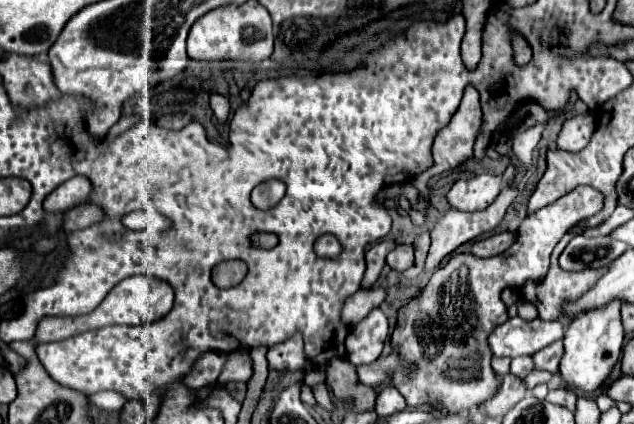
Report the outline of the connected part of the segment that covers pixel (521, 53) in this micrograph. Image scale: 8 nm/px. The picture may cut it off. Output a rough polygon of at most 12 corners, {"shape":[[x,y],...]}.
{"shape":[[516,32],[511,35],[515,63],[532,59],[530,45]]}

